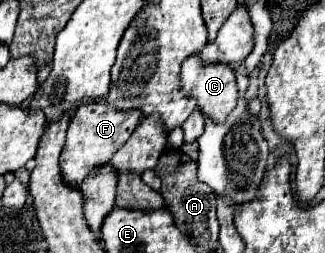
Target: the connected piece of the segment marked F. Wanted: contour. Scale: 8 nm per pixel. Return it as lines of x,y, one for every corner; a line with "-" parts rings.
105,99
81,105
81,109
77,109
75,117
71,119
71,125
67,129
67,143
61,153
61,173
65,183
71,187
81,187
83,179
89,173
111,161
115,151
131,137
139,121
141,121
139,113
113,109
113,105
109,105

